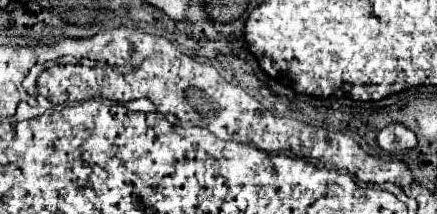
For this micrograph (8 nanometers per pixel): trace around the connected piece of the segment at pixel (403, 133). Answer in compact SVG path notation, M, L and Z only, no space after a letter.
M388 124L378 132L378 146L386 152L416 148L416 134L402 124Z

